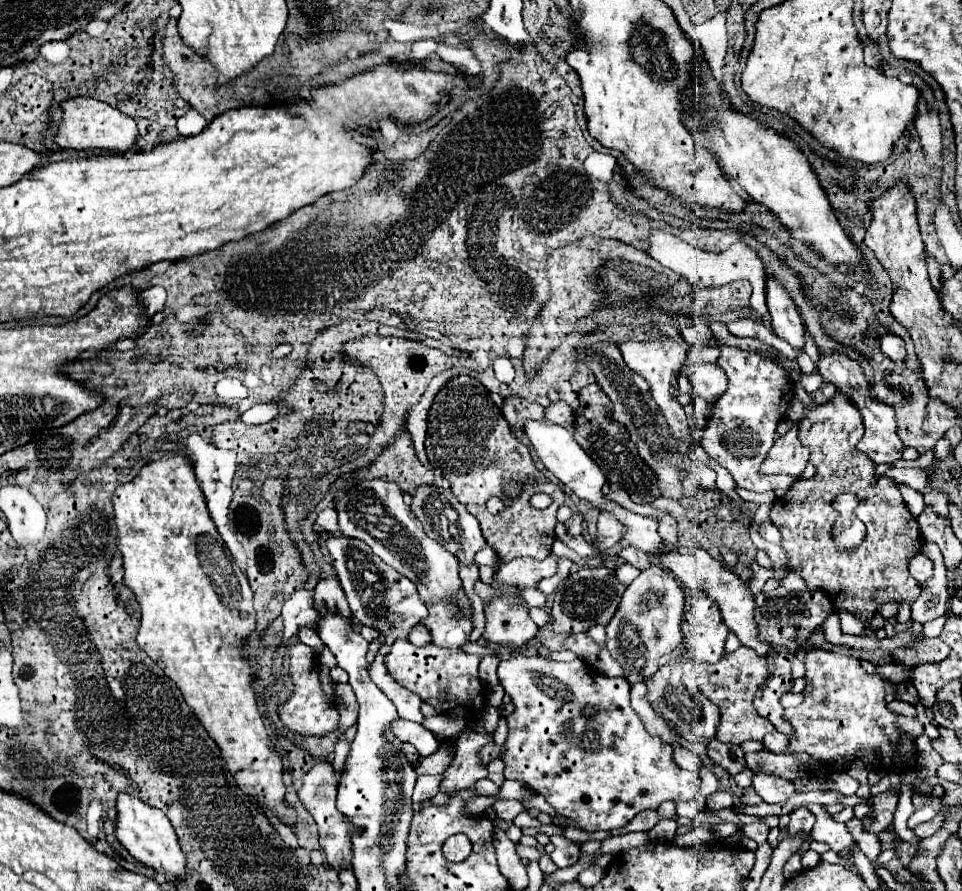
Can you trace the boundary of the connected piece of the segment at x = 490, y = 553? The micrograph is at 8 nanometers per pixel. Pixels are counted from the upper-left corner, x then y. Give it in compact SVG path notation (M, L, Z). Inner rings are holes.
M485 544L485 547L475 555L475 561L477 565L491 565L493 567L493 573L497 575L499 559L497 559L495 551L489 545Z

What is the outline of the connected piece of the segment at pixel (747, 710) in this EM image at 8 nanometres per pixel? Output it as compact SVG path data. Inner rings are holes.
M739 647L733 651L733 655L723 657L715 665L695 665L695 677L697 677L697 687L701 693L713 701L721 709L721 721L717 725L717 739L723 743L737 743L741 745L747 739L757 739L761 741L765 733L775 731L775 727L763 719L755 709L753 709L753 697L757 687L767 679L767 663L761 659L753 649L749 647Z

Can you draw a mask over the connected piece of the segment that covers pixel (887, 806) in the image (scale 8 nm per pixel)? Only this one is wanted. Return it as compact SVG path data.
M897 791L875 795L867 813L873 819L873 823L869 827L863 827L863 831L869 831L869 833L885 831L893 823L893 811L897 807L897 799L899 799Z

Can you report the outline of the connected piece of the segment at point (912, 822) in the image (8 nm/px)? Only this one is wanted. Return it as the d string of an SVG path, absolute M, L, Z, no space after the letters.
M919 809L919 811L915 811L915 813L909 817L909 827L913 829L915 825L925 823L925 821L931 821L933 817L935 817L935 809Z

